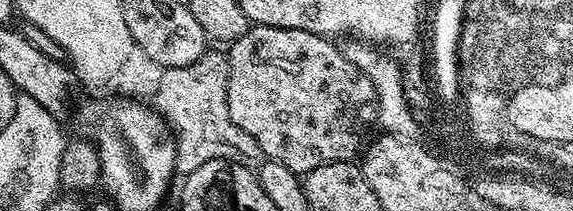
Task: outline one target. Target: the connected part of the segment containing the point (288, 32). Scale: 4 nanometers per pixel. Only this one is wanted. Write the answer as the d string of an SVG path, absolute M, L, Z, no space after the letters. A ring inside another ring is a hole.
M262 24L250 27L243 38L239 38L234 44L228 45L227 55L229 57L229 77L227 78L227 110L231 114L231 122L239 126L239 130L251 134L255 142L262 148L265 158L275 162L283 162L287 170L304 174L319 167L319 162L329 164L329 158L333 162L340 160L352 161L354 159L351 150L359 150L362 147L361 136L365 136L367 129L361 125L363 118L371 118L371 112L377 112L377 95L375 86L371 86L371 78L363 74L357 67L346 58L340 47L336 48L332 39L324 36L316 36L307 30L295 30L294 28L276 28L275 26L263 26Z

